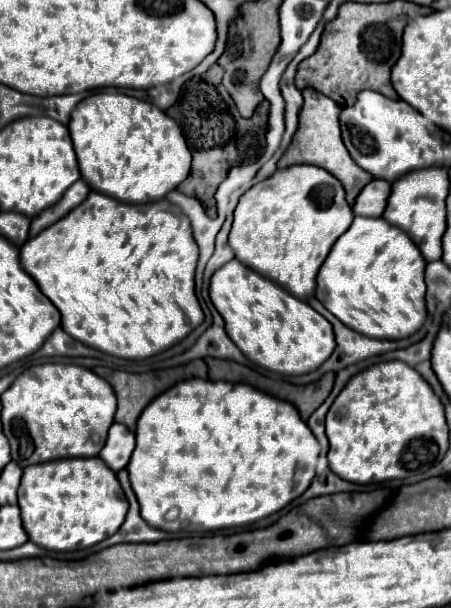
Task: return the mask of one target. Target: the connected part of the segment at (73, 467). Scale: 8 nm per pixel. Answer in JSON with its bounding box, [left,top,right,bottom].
[19,457,129,551]

